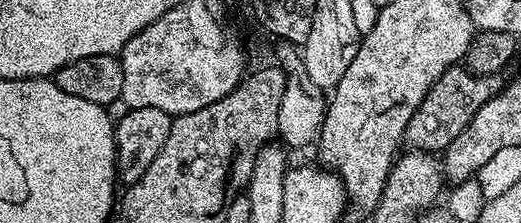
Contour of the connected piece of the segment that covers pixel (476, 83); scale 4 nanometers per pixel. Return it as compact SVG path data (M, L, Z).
M465 66L446 68L445 73L434 83L431 98L426 99L419 118L409 122L407 140L413 143L410 145L417 150L445 149L471 122L473 115L498 92L499 84L493 80L496 79L492 75L479 76Z

